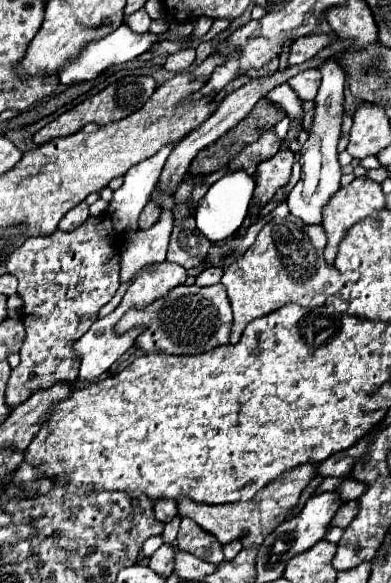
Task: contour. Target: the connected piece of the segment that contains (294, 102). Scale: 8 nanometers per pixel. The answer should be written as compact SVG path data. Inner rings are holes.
M281 84L281 86L273 88L269 94L265 94L265 100L279 104L279 106L289 114L289 118L301 118L301 116L303 116L301 100L299 100L299 96L291 90L291 86L287 86L287 84Z

